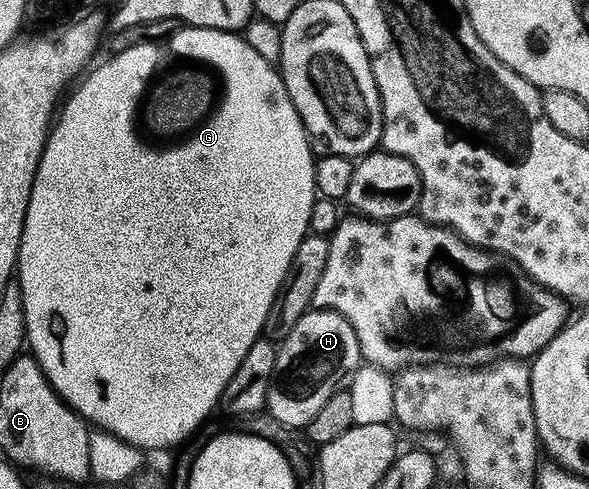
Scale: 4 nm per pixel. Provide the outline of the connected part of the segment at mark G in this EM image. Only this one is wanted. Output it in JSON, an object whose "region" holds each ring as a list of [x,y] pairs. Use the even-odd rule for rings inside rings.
{"region":[[[188,25],[182,29],[184,31],[177,32],[168,43],[135,43],[132,47],[117,52],[112,59],[105,60],[100,67],[92,66],[82,76],[82,79],[84,78],[83,84],[75,92],[72,90],[66,96],[66,99],[68,98],[67,104],[65,104],[65,99],[47,136],[47,143],[43,147],[43,156],[37,165],[33,189],[29,193],[29,205],[25,213],[25,225],[21,233],[19,262],[17,264],[17,282],[21,289],[21,301],[25,309],[26,346],[29,348],[30,355],[41,365],[49,385],[80,417],[86,419],[92,428],[107,431],[121,441],[140,449],[171,446],[174,448],[176,445],[190,440],[193,433],[206,424],[203,422],[206,421],[207,414],[219,407],[219,398],[223,395],[225,385],[229,385],[229,377],[233,377],[233,373],[237,373],[237,365],[241,365],[245,353],[249,353],[249,345],[253,345],[266,328],[269,309],[273,305],[273,301],[277,297],[277,289],[289,269],[289,261],[293,261],[293,253],[297,253],[297,245],[301,245],[303,238],[309,234],[310,227],[307,226],[311,223],[311,206],[314,205],[315,199],[317,200],[315,159],[313,154],[311,155],[312,144],[309,142],[307,130],[303,128],[303,122],[299,119],[297,109],[285,89],[283,76],[277,70],[276,64],[265,61],[265,57],[259,56],[243,40],[242,34]]]}

